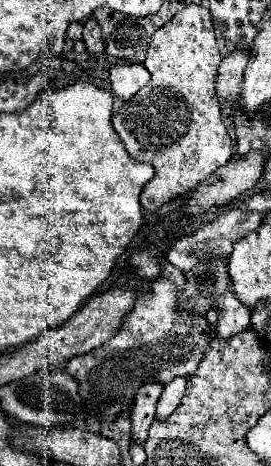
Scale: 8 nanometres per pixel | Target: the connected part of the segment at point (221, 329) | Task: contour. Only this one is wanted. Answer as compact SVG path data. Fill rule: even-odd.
M228 292L218 302L218 324L216 334L220 338L230 338L232 334L244 332L250 324L250 310L236 298L236 294Z

